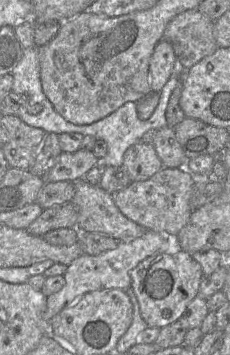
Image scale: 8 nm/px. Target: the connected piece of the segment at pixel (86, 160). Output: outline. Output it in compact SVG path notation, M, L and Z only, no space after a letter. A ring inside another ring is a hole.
M81 148L75 152L62 151L44 181L74 182L84 178L85 174L100 161L92 151Z

